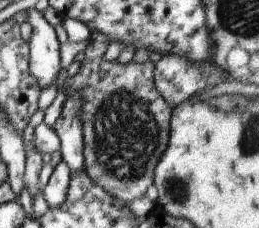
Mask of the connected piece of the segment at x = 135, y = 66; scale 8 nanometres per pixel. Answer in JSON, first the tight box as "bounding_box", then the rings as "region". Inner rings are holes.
{"bounding_box":[65,39,172,202],"region":[[[91,39],[86,46],[85,59],[78,73],[75,73],[67,83],[65,91],[66,97],[79,91],[85,99],[79,111],[84,131],[84,169],[93,179],[93,183],[103,187],[109,195],[117,197],[119,201],[129,202],[141,199],[147,193],[147,189],[154,184],[155,167],[167,149],[172,106],[161,97],[155,87],[155,63],[150,60],[123,64],[116,60],[108,61],[104,58],[108,42]]]}

